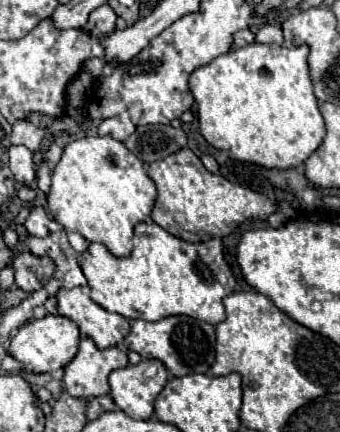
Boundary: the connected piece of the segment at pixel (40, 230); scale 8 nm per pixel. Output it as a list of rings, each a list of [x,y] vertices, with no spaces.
[[[33,207],[31,215],[25,221],[29,235],[33,237],[47,237],[49,235],[49,217],[43,207]]]

